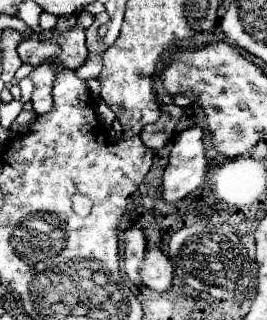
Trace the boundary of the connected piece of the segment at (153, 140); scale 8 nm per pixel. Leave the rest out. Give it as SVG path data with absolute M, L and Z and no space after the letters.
M161 105L161 119L157 123L151 123L151 125L145 125L143 131L141 131L141 141L157 151L157 149L163 149L167 145L167 141L173 137L173 131L175 131L175 125L179 121L179 117L185 113L185 107L177 107L177 105Z

